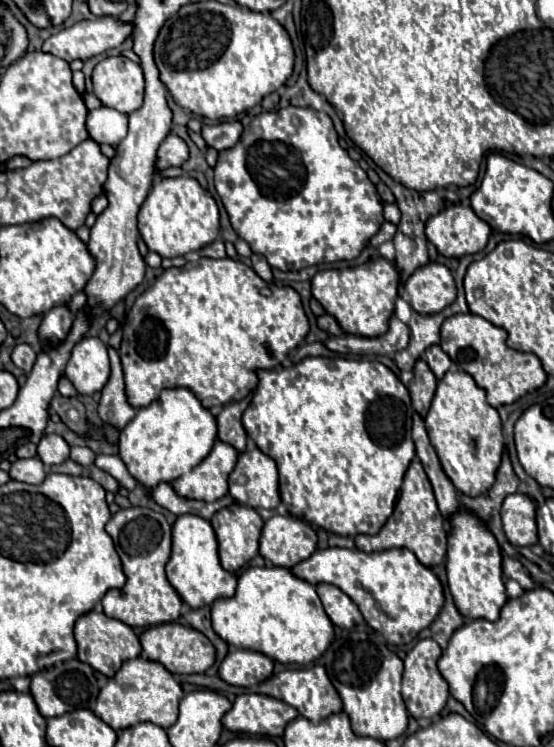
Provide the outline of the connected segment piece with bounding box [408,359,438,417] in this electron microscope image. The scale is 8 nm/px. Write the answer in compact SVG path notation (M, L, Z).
M420 359L418 365L414 365L414 379L410 381L408 389L412 395L412 405L418 411L420 417L426 417L430 403L434 399L434 391L436 391L436 377L434 373L430 373L428 365Z

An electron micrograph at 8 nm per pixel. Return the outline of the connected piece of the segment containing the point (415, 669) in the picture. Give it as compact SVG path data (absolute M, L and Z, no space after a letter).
M420 639L404 659L402 697L404 697L408 713L414 719L432 719L432 717L436 717L448 701L448 695L450 695L448 693L448 683L436 667L436 661L438 661L440 655L442 655L442 649L434 639Z

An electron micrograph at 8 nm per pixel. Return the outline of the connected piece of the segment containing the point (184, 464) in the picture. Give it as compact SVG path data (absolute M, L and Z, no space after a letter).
M184 387L164 389L162 395L148 407L138 409L136 417L122 429L118 443L120 459L130 475L144 487L154 487L160 481L174 481L192 471L210 451L216 441L216 419L200 403L200 399Z

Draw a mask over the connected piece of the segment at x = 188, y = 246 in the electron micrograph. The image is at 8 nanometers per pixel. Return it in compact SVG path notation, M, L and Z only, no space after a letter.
M162 177L154 181L146 201L138 211L138 231L148 249L160 257L178 257L190 251L200 251L218 237L218 229L218 205L192 177Z

